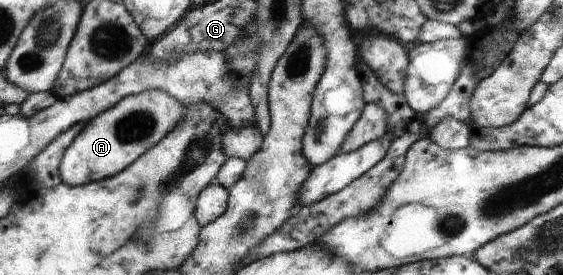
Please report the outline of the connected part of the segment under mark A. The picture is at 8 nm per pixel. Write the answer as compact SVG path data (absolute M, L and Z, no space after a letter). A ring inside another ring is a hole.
M145 90L121 100L112 109L86 123L66 147L59 165L62 182L69 186L88 185L125 170L146 150L163 140L179 122L183 122L183 112L182 104L163 90Z

